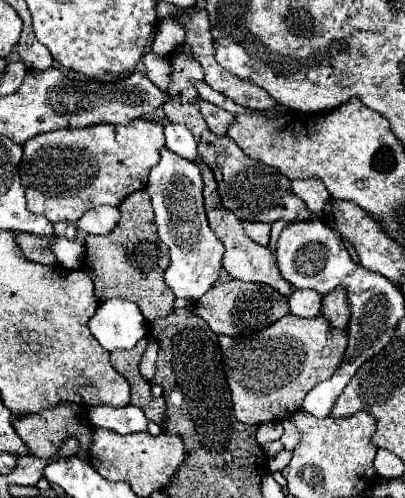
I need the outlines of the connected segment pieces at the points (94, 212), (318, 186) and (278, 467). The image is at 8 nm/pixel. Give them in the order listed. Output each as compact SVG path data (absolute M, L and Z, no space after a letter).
M94 207L90 211L86 211L86 215L82 215L76 223L76 227L84 233L94 233L94 235L106 235L110 233L116 223L120 219L118 209L114 207Z
M312 177L312 179L302 179L302 181L300 179L292 181L292 193L306 203L306 209L312 213L314 219L322 219L324 205L328 203L330 195L318 179Z
M282 449L272 461L270 461L270 471L282 471L284 467L286 467L286 463L290 461L290 457L292 457L292 453L288 451L288 449Z

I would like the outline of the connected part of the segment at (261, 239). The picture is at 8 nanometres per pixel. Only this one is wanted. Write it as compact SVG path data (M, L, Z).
M244 221L244 231L246 235L260 243L260 245L268 245L268 239L270 239L270 223L256 223L256 221Z

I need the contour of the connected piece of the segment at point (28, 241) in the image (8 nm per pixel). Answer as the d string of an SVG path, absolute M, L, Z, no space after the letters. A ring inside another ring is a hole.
M18 233L18 235L16 235L16 245L20 247L22 255L24 255L28 261L42 263L42 265L52 265L52 263L54 263L54 255L52 255L52 251L48 249L46 239L40 239L40 237L30 235L30 233Z

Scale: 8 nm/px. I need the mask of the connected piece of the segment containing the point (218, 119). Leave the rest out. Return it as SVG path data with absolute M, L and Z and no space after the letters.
M202 101L202 113L204 113L204 119L210 127L210 131L218 131L218 135L224 135L230 121L232 121L232 115L226 113L222 107L216 107L216 105L210 105L206 101Z

